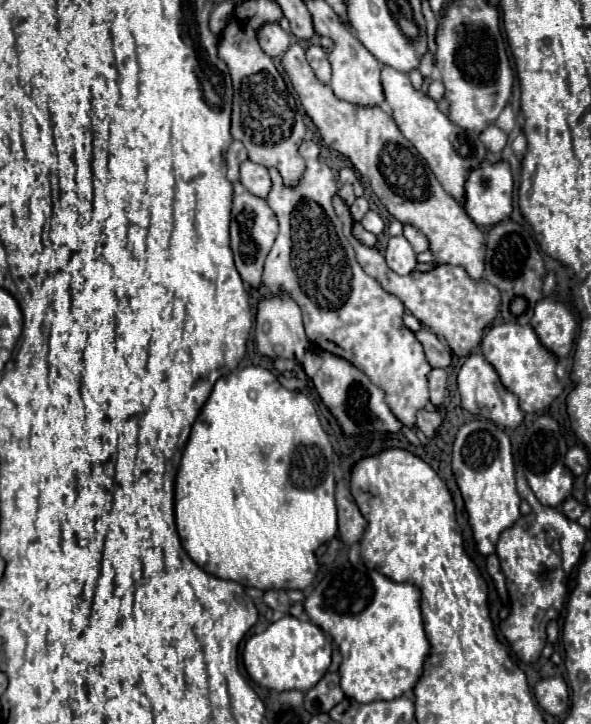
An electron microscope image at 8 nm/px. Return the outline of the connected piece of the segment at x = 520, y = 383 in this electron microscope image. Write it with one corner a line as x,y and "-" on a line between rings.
501,323
501,325
491,327
481,341
481,351
483,351
483,357
497,371
503,387
517,395
519,407
525,413
535,413
535,411
545,409
563,391
559,379
555,377
557,361
539,343
531,325
521,327
517,323

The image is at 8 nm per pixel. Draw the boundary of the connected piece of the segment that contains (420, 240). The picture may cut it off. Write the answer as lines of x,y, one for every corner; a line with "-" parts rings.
405,225
405,239
411,243
411,247
413,247
413,251
415,253
423,253
423,251
427,251
429,249
429,241
427,241
427,237
423,235
423,233
419,233
415,227
411,227
411,225

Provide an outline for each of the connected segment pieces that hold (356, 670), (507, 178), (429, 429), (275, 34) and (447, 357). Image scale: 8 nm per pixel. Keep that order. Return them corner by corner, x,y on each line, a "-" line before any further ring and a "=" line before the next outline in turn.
347,563
343,569
335,571
335,579
325,575
311,591
311,595
305,599
305,613
309,619
319,625
323,631
327,631
333,641
337,643
341,651
341,689
347,697
359,701
359,703
371,703
371,701
389,701
395,697
401,697
405,691
411,691
417,679
423,673
425,657
429,655
429,641
425,637
423,629
423,617
421,617
421,591
411,583
397,583
379,571
367,569
363,563
=
505,161
489,163
473,169
465,185
465,211
475,225
495,225
511,215
513,209
513,177
=
419,409
419,411
417,411
417,427
419,427
425,435
433,437
435,431
439,429
439,425
441,425
441,413
439,413
439,411
433,411
433,413
429,413
427,409
=
279,23
261,25
261,29
257,31
257,41
269,57
281,57
291,43
291,35
287,31
283,31
279,27
=
421,327
419,331
415,331
415,337
421,341
423,349
425,349
425,357
429,361
431,367
449,367
451,363
451,349
437,339
435,333
431,333
427,327

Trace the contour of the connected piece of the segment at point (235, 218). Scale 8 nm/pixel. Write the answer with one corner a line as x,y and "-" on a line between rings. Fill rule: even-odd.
233,183
233,211
231,211
231,249
235,255
235,267
245,283
251,287
261,285
261,273
265,257
277,237
277,217
265,199
251,195
241,183

